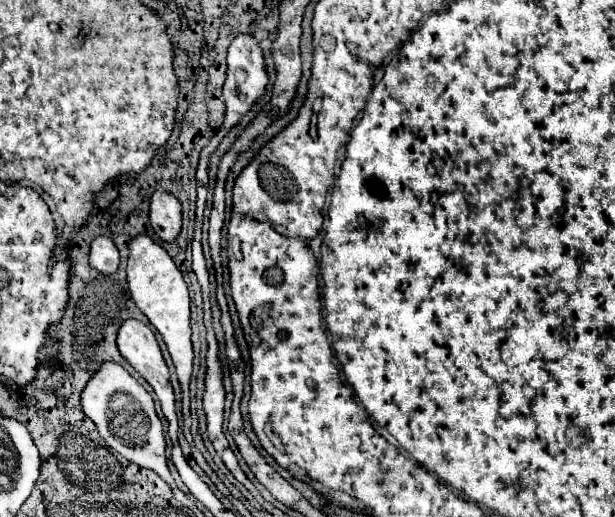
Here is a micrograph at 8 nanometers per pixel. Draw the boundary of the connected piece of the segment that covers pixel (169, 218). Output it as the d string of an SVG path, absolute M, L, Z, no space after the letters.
M157 190L151 198L149 212L151 226L163 242L173 242L181 232L181 204L179 200L163 190Z

